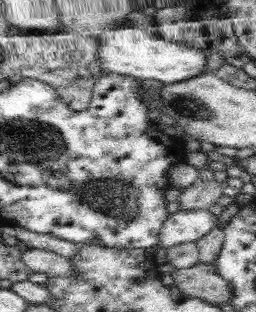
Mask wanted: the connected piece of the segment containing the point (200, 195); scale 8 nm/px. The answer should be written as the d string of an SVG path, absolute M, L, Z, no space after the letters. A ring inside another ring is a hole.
M201 176L195 184L181 189L176 203L179 211L201 210L215 204L222 195L222 188L213 176Z

